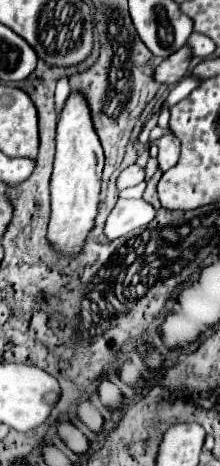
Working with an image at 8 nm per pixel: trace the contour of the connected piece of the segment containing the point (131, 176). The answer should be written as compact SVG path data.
M138 164L126 168L120 176L118 176L118 190L124 190L124 188L130 188L130 186L136 186L140 182L144 182L146 178L146 170L140 168Z

